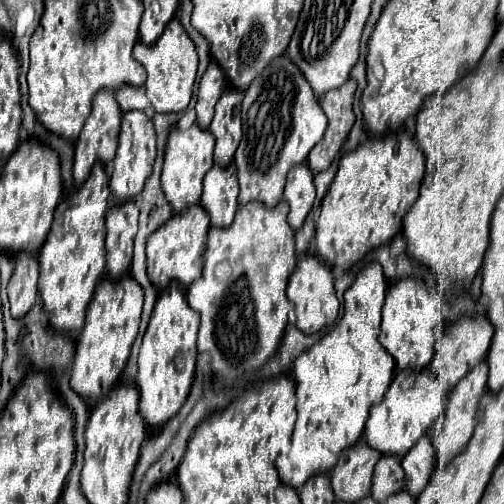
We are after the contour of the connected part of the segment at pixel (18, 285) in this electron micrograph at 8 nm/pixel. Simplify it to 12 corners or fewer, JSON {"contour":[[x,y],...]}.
{"contour":[[17,253],[7,285],[11,315],[23,317],[35,303],[39,263]]}

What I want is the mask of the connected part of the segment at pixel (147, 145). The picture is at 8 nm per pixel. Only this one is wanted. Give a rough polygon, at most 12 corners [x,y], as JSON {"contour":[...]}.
{"contour":[[123,113],[111,193],[135,199],[155,159],[151,119]]}

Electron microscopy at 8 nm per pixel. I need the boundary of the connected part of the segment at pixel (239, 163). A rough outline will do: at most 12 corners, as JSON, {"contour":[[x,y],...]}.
{"contour":[[287,55],[245,91],[239,203],[281,201],[327,127]]}

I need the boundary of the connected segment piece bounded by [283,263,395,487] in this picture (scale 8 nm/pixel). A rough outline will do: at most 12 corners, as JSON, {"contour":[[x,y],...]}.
{"contour":[[367,265],[343,317],[293,365],[283,481],[333,469],[395,375],[387,281]]}

